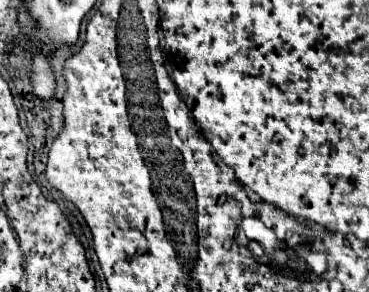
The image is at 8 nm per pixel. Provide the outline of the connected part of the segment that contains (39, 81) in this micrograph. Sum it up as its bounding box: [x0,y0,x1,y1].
[30,55,54,101]

